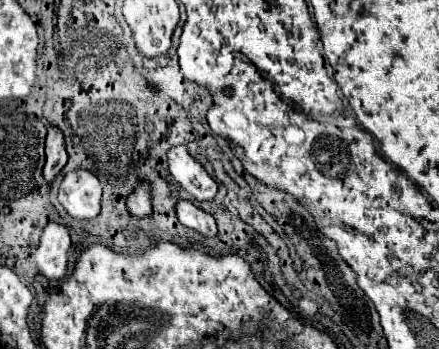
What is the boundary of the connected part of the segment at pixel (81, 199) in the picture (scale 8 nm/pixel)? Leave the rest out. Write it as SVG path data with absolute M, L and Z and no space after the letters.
M84 168L68 172L58 190L60 204L66 208L70 216L80 220L98 216L100 196L102 196L100 180L96 178L96 174L90 174L90 170Z

